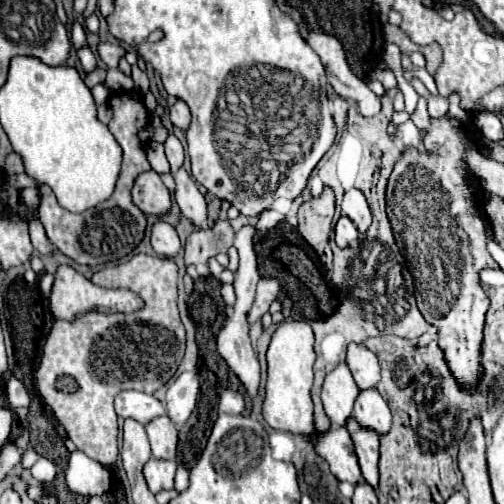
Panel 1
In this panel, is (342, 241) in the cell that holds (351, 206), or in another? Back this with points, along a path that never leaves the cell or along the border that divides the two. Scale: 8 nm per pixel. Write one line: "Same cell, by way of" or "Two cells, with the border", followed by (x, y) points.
Two cells, with the border (343, 215), (348, 217), (348, 219), (350, 219), (350, 221), (352, 221), (352, 223), (356, 225), (356, 229), (363, 235)

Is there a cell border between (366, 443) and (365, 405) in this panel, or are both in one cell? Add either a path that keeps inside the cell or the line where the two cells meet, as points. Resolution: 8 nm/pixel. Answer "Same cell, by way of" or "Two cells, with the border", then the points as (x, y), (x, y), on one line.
Two cells, with the border (353, 418), (356, 420), (356, 423), (360, 424), (360, 427), (365, 427), (366, 429), (372, 430), (374, 431), (374, 433), (377, 433), (380, 437)

